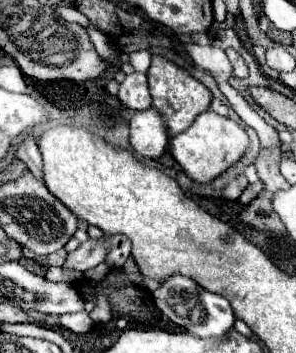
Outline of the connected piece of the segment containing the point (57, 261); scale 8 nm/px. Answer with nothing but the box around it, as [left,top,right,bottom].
[35,249,67,267]

